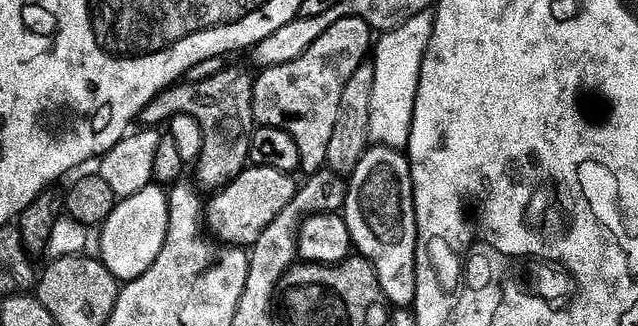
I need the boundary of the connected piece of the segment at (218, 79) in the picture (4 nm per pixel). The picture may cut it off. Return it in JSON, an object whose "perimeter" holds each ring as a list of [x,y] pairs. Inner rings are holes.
{"perimeter":[[[226,66],[217,74],[199,83],[182,81],[155,96],[141,111],[140,126],[157,129],[177,115],[187,115],[199,123],[204,145],[196,164],[196,184],[208,193],[222,190],[245,171],[250,164],[250,147],[254,121],[254,74],[241,67]]]}

